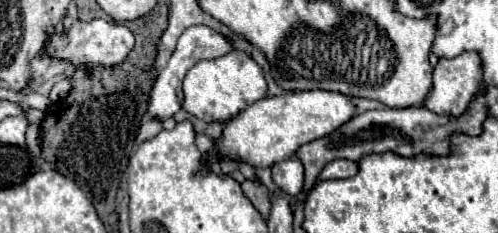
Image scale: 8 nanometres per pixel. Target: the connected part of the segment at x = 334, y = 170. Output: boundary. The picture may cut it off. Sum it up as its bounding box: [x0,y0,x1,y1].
[313,159,358,188]

